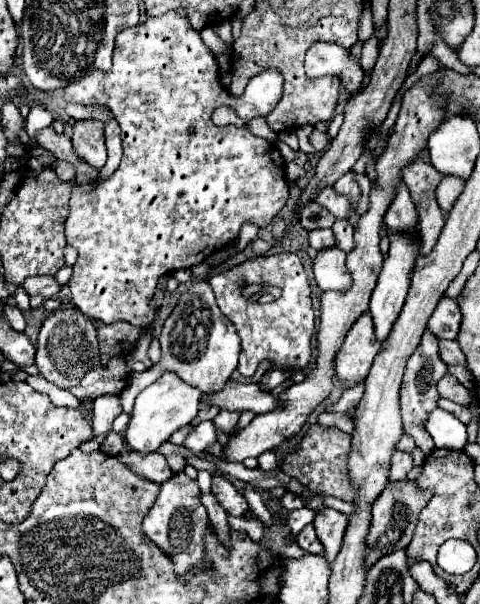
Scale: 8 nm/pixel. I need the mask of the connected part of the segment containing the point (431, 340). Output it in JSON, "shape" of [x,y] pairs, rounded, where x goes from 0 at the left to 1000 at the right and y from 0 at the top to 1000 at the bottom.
{"shape":[[[888,541],[883,561],[875,561],[875,575],[850,591],[846,611],[842,611],[842,627],[838,627],[838,644],[833,644],[833,674],[838,674],[838,700],[842,700],[842,717],[858,720],[867,737],[892,753],[904,743],[900,724],[888,714],[888,687],[908,674],[917,654],[908,647],[908,634],[929,621],[929,601],[917,594],[913,584],[913,558],[900,555]]]}

